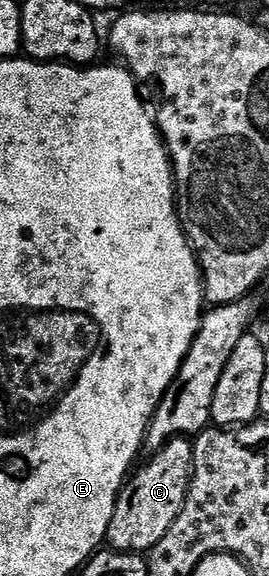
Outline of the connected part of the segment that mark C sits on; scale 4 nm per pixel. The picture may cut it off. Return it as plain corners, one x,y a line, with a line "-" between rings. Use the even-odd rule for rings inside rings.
189,438
173,439
153,452
151,463
139,466
122,484
118,500
108,525
106,543
115,551
148,553
172,529
172,521
180,517
188,497
190,478
194,468
194,445

